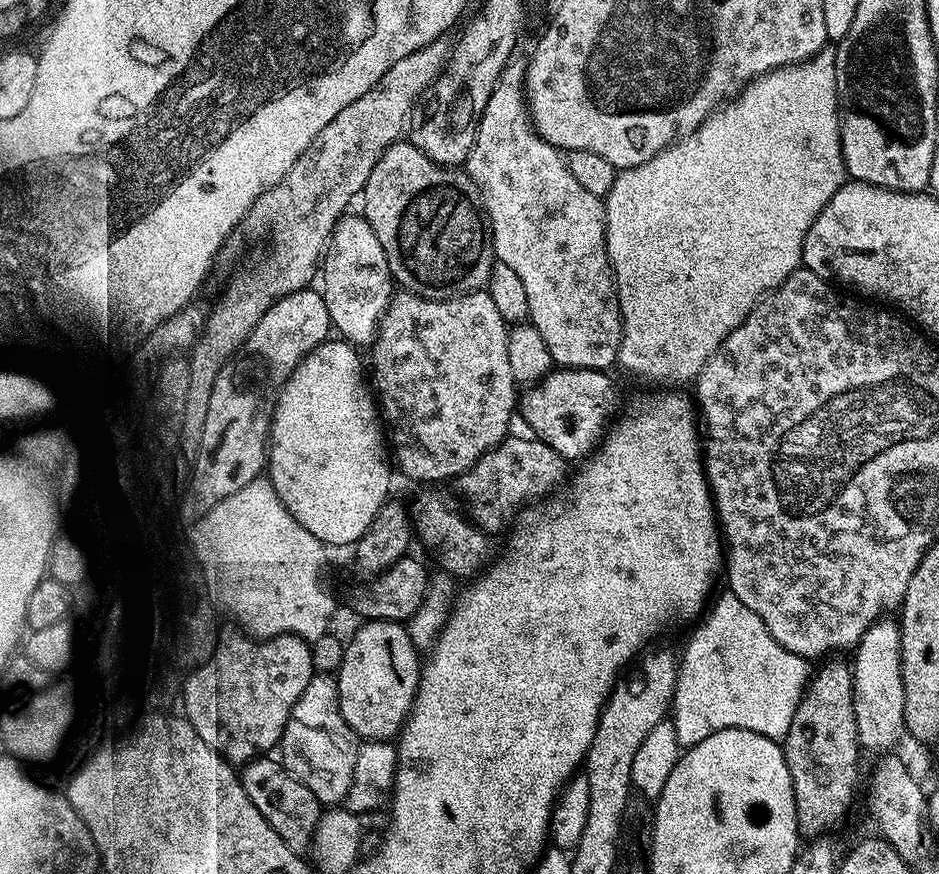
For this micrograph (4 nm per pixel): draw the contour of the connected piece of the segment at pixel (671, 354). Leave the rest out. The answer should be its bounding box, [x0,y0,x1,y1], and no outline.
[604,46,845,386]

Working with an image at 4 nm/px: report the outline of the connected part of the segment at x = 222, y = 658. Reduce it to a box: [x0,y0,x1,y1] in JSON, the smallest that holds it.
[183,635,314,766]

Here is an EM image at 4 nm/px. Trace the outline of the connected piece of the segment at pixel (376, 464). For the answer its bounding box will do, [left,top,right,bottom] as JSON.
[270,338,394,546]

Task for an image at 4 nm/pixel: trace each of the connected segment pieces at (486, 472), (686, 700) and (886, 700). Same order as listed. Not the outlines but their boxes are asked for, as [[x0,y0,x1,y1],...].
[[458,436,565,534],[670,590,810,750],[850,618,906,754]]

